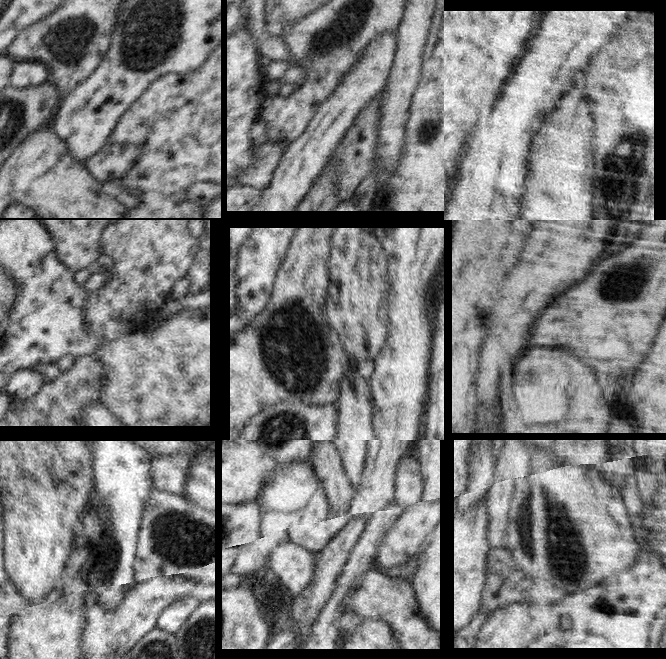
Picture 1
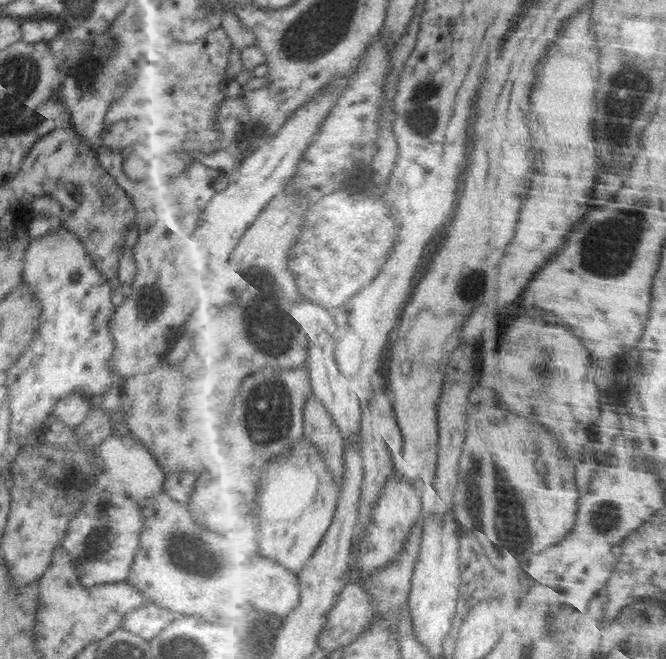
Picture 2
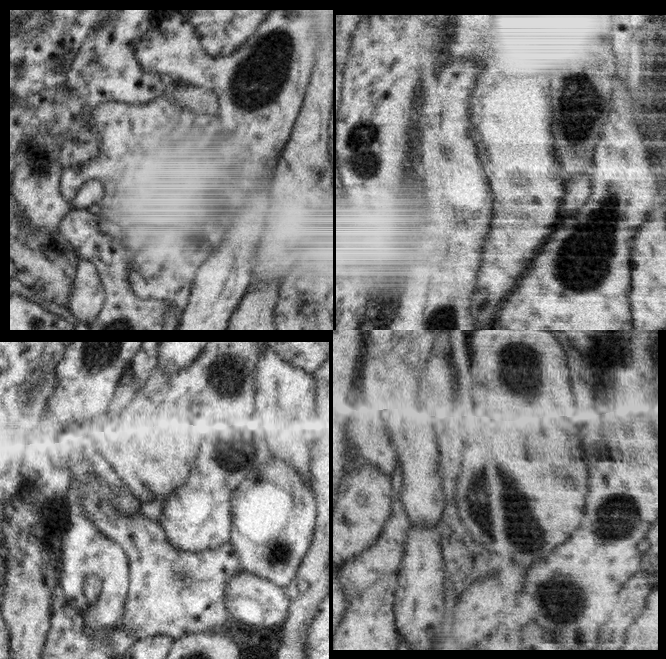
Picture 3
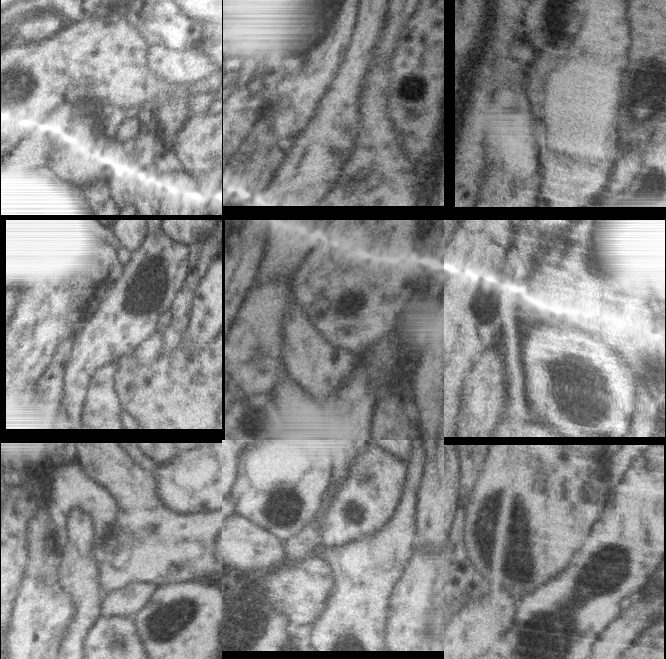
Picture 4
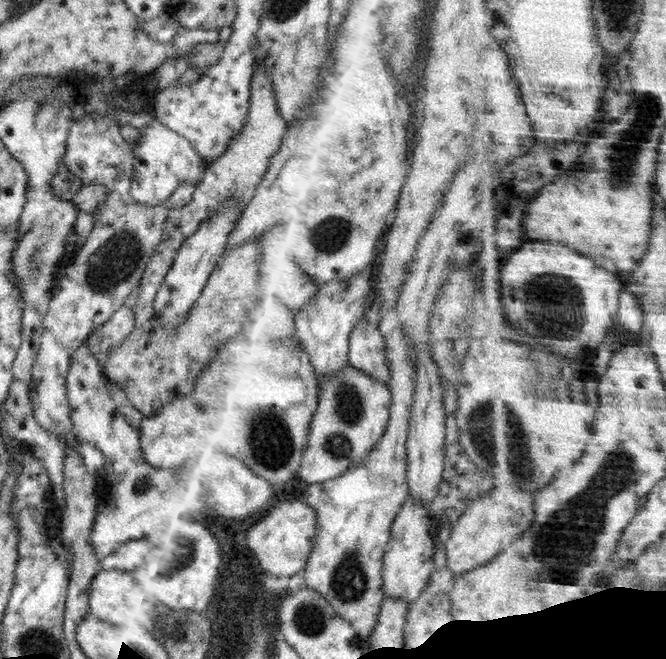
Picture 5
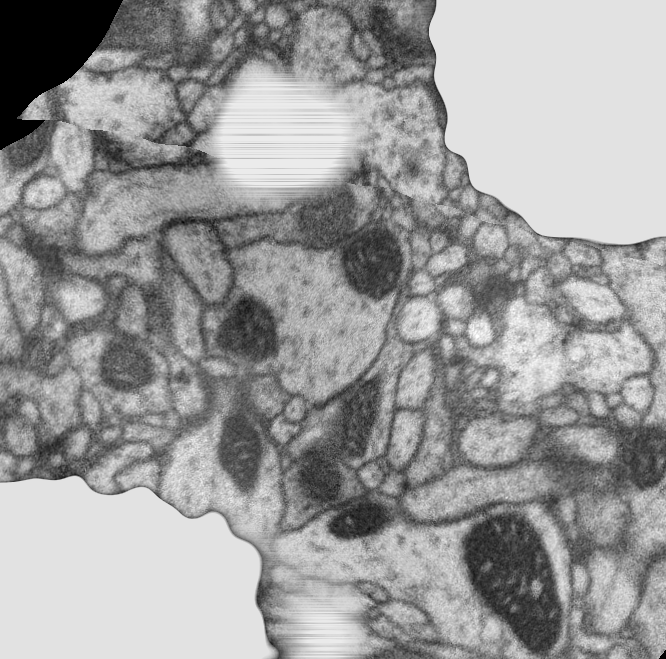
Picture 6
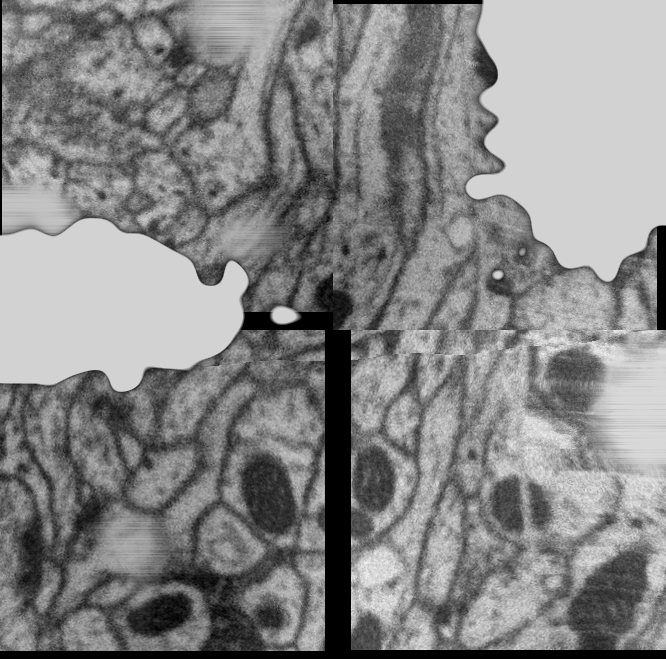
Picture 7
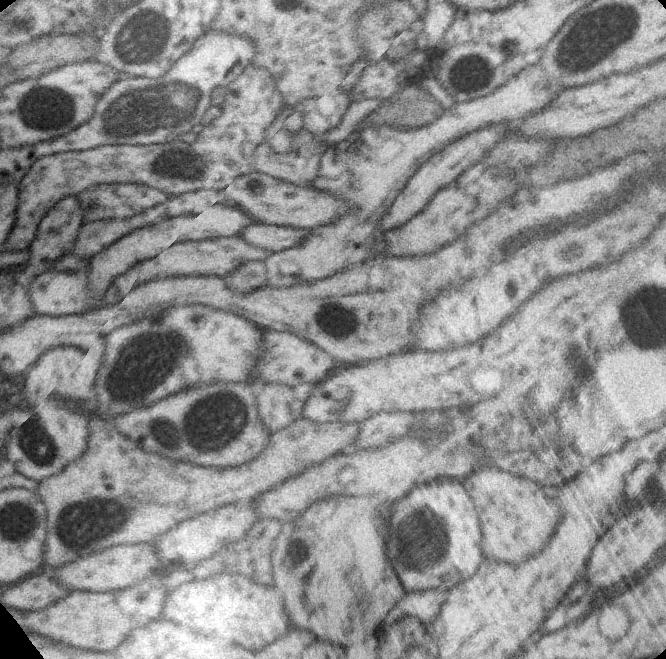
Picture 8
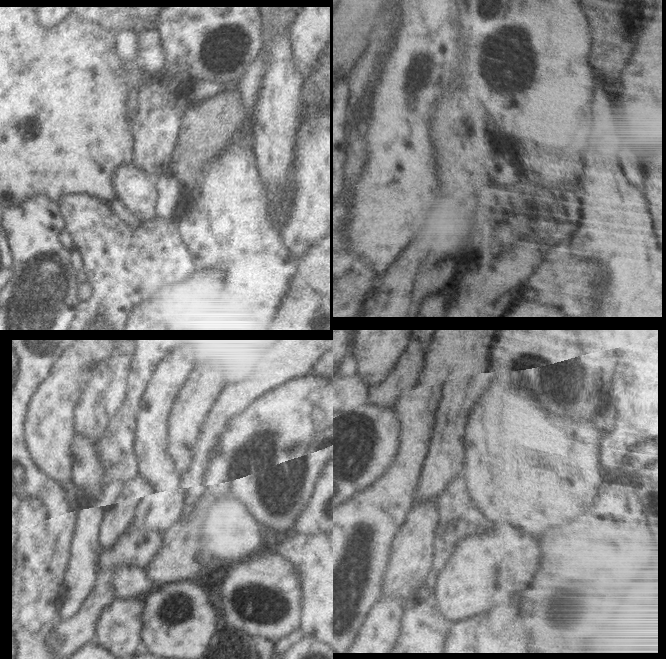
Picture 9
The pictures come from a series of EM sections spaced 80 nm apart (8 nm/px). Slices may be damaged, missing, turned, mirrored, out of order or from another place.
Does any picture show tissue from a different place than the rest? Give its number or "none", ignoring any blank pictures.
6

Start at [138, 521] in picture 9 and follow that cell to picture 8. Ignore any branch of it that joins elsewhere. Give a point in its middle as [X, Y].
[51, 292]

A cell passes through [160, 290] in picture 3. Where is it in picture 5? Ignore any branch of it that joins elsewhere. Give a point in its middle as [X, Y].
[163, 160]

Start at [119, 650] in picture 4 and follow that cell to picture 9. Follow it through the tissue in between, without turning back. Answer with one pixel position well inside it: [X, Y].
[119, 626]

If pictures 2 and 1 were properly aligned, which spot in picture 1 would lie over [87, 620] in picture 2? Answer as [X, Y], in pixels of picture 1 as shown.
[116, 632]

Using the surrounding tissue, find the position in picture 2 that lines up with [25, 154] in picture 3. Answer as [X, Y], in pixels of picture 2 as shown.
[73, 79]

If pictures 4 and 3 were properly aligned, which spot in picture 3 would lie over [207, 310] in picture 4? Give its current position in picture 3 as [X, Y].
[168, 360]

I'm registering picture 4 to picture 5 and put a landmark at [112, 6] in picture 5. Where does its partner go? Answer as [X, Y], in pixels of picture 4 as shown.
[131, 41]

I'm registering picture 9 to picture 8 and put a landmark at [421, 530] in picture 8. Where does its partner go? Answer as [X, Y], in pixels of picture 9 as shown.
[553, 371]

